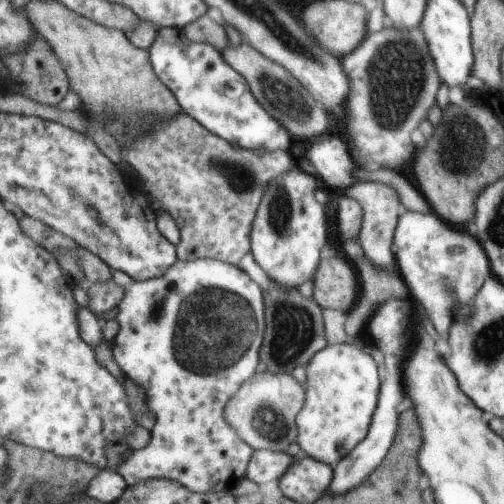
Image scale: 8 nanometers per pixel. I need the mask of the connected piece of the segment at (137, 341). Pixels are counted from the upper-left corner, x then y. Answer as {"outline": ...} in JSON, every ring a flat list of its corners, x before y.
{"outline":[[198,258,192,261,179,259,163,276,146,281,134,281,132,285,128,285,127,293,120,302,116,319,120,328,111,342,114,359,121,367,121,370,124,371,126,378,133,380,135,384,146,390,146,403,148,409,155,415,156,420,155,426,150,432,148,444,142,449,132,450,126,460,123,459,122,465,118,466,117,473,127,481,129,487,154,478,165,477,183,483,183,486,196,493,234,490,243,479,247,478,246,470,256,450,238,435,232,424,230,425,226,421,224,408,227,402,230,402,231,397,234,397,233,394,241,389,241,386,249,381,255,372,262,367,261,350,265,341,267,321,266,298,261,286,251,280,249,274,226,261,212,258]]}

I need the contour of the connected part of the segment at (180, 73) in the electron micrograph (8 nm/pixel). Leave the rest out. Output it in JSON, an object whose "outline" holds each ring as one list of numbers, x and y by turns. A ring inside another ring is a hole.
{"outline":[[163,27,149,51,155,72,174,91,182,110,210,131,248,149,291,150,290,132,256,99,247,79,213,45,193,42,180,28]]}

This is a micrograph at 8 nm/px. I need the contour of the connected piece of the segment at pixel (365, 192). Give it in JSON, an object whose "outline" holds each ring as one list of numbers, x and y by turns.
{"outline":[[359,182,359,184,351,187,348,194,354,199,357,199,359,206,362,207,361,226,363,226,363,234,359,234,359,244,361,244,361,250,363,250,365,258,373,266,377,266,381,270,387,270,387,272,393,272,395,270,395,264,393,264,393,258,391,258,391,252,389,252,389,248,393,246,391,244,391,236,393,236,397,218,405,212,405,208,397,200,395,190,391,186,385,186,385,184]]}

